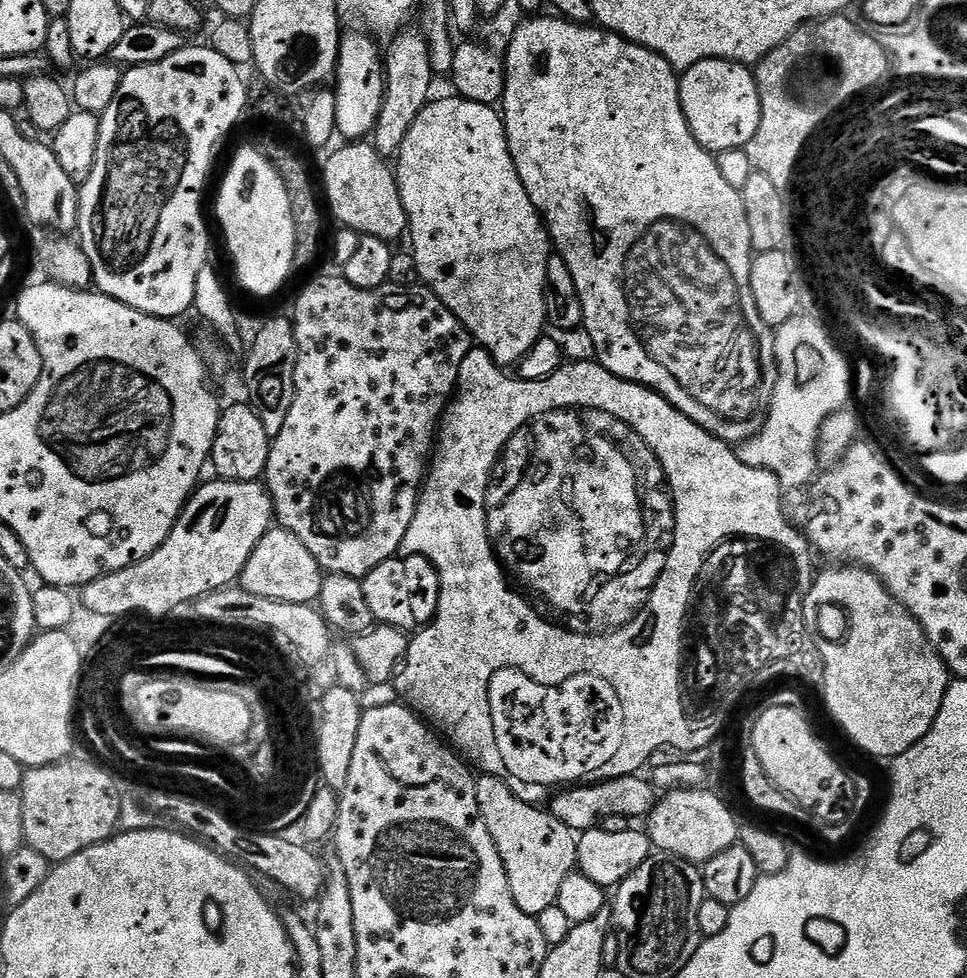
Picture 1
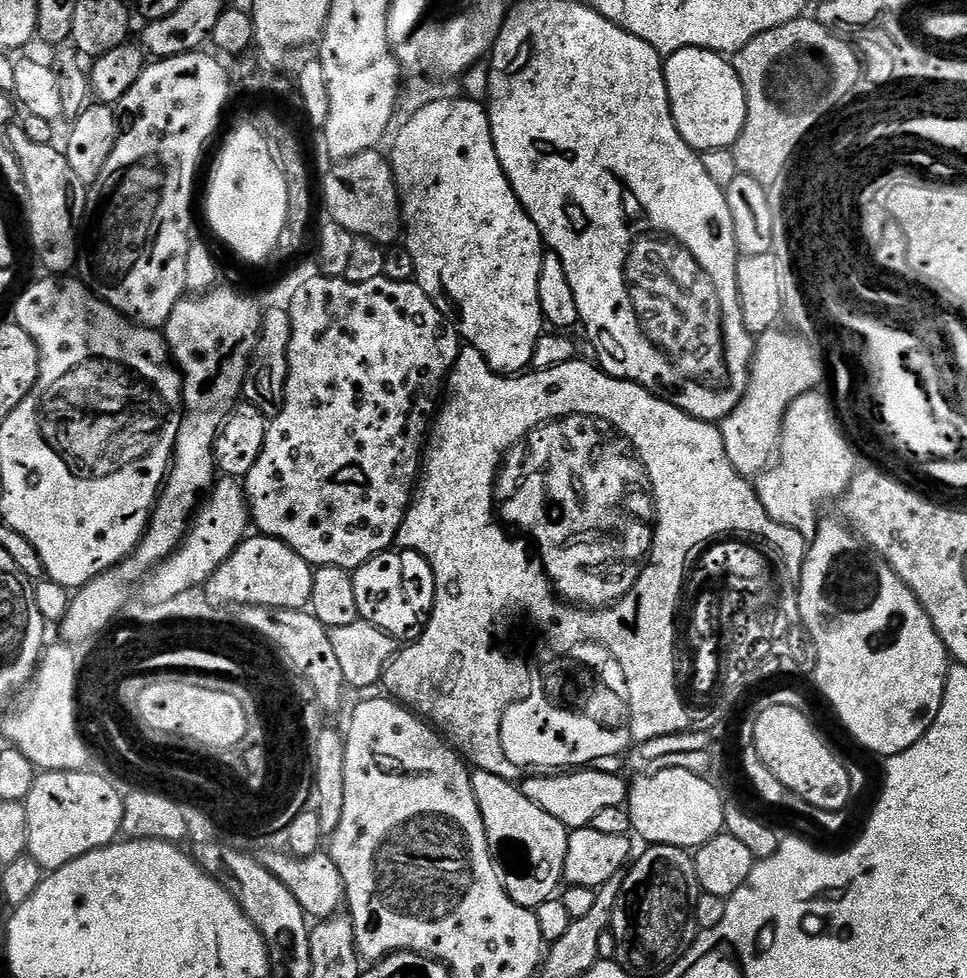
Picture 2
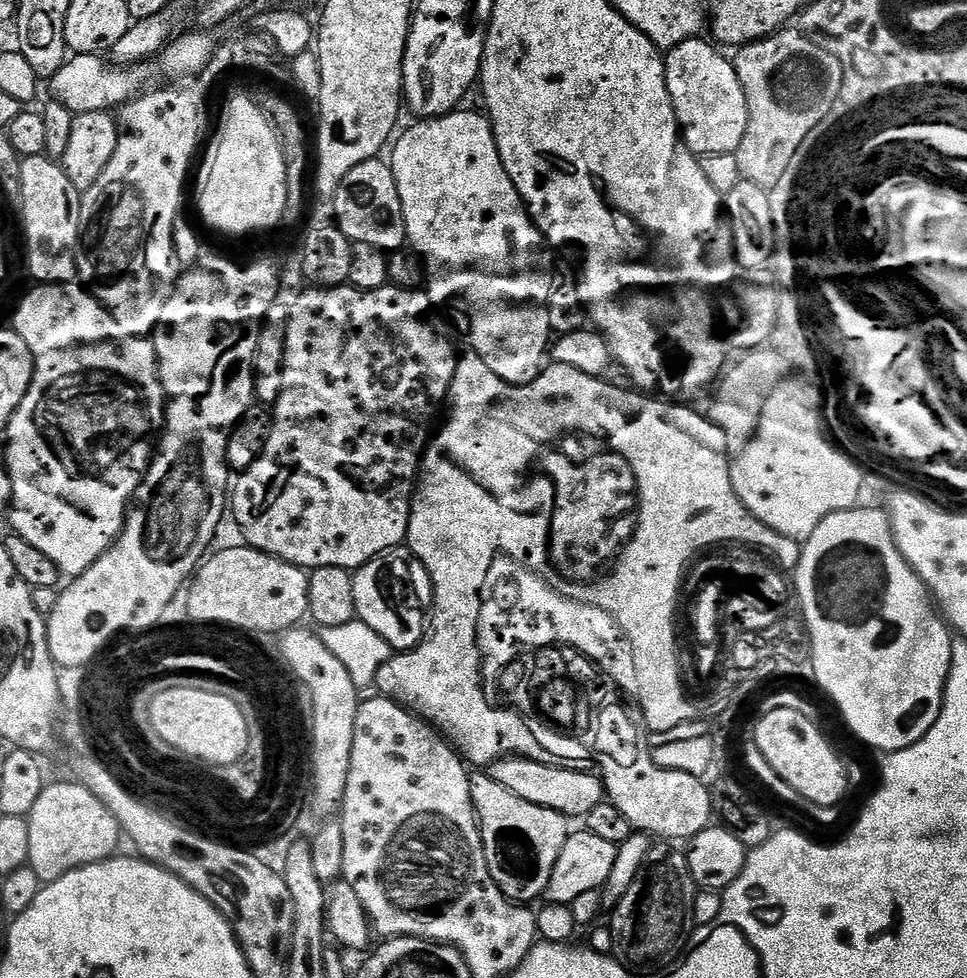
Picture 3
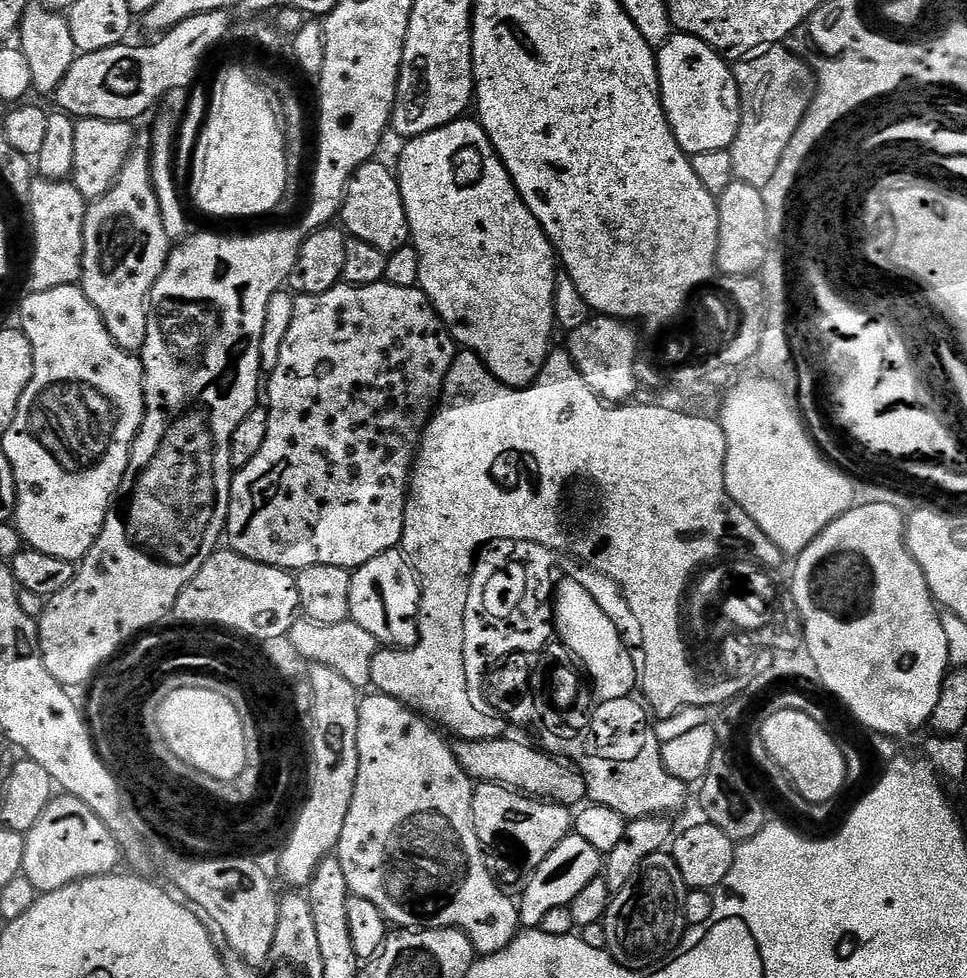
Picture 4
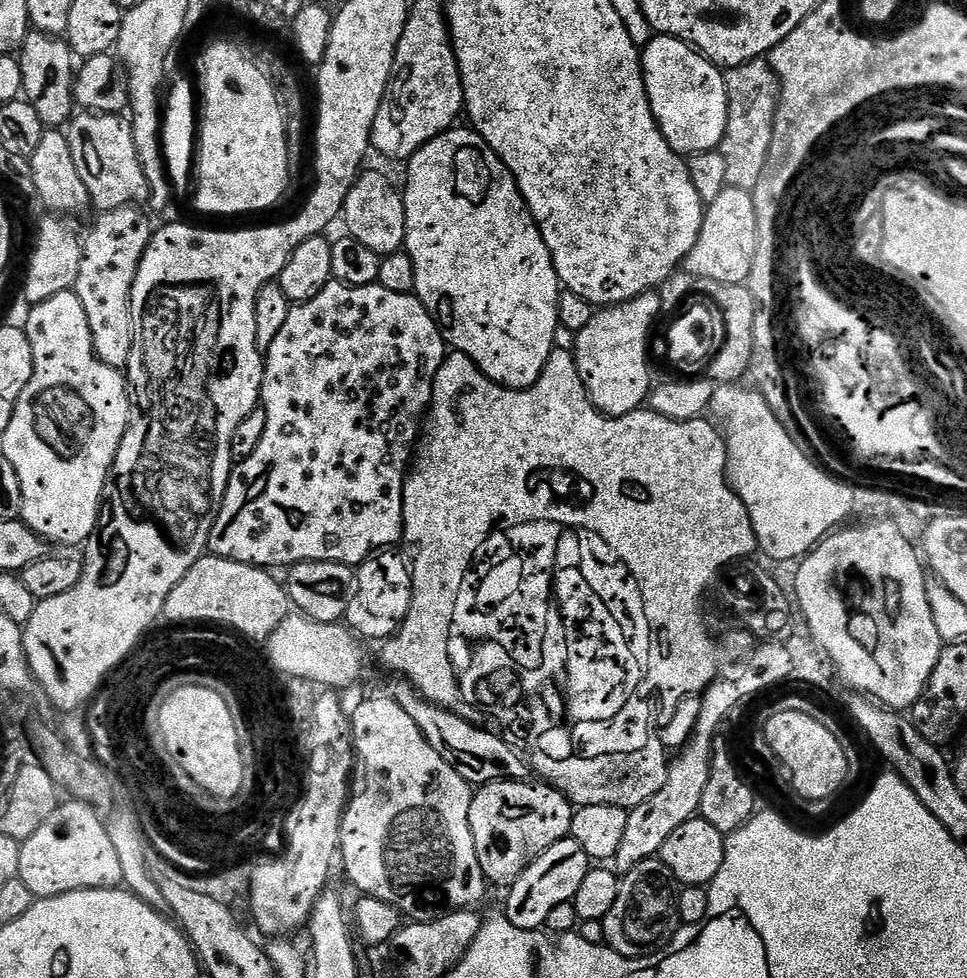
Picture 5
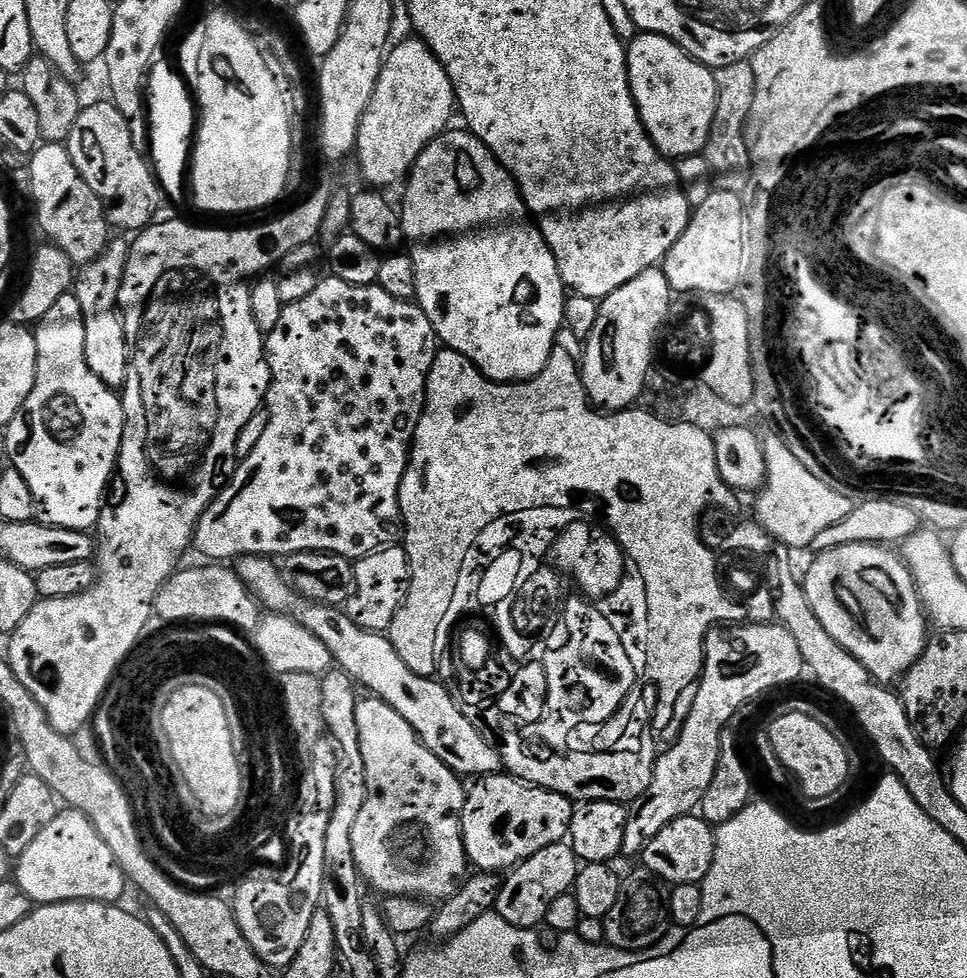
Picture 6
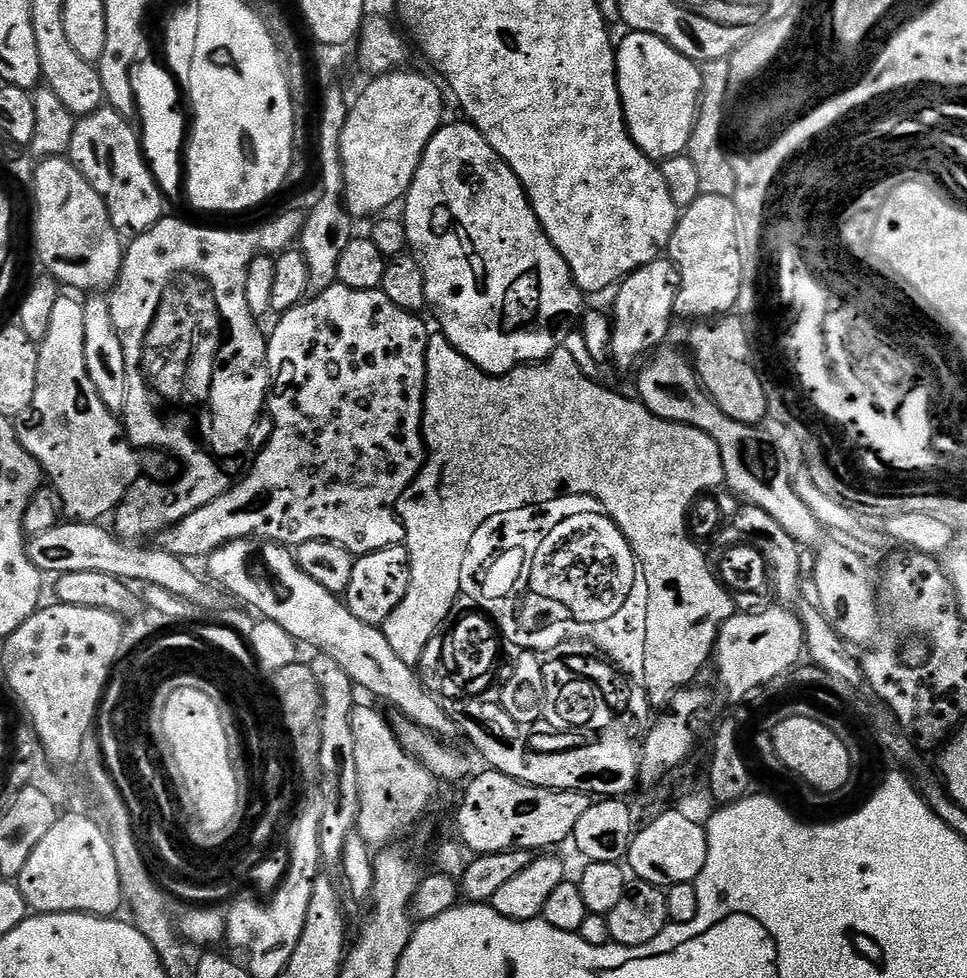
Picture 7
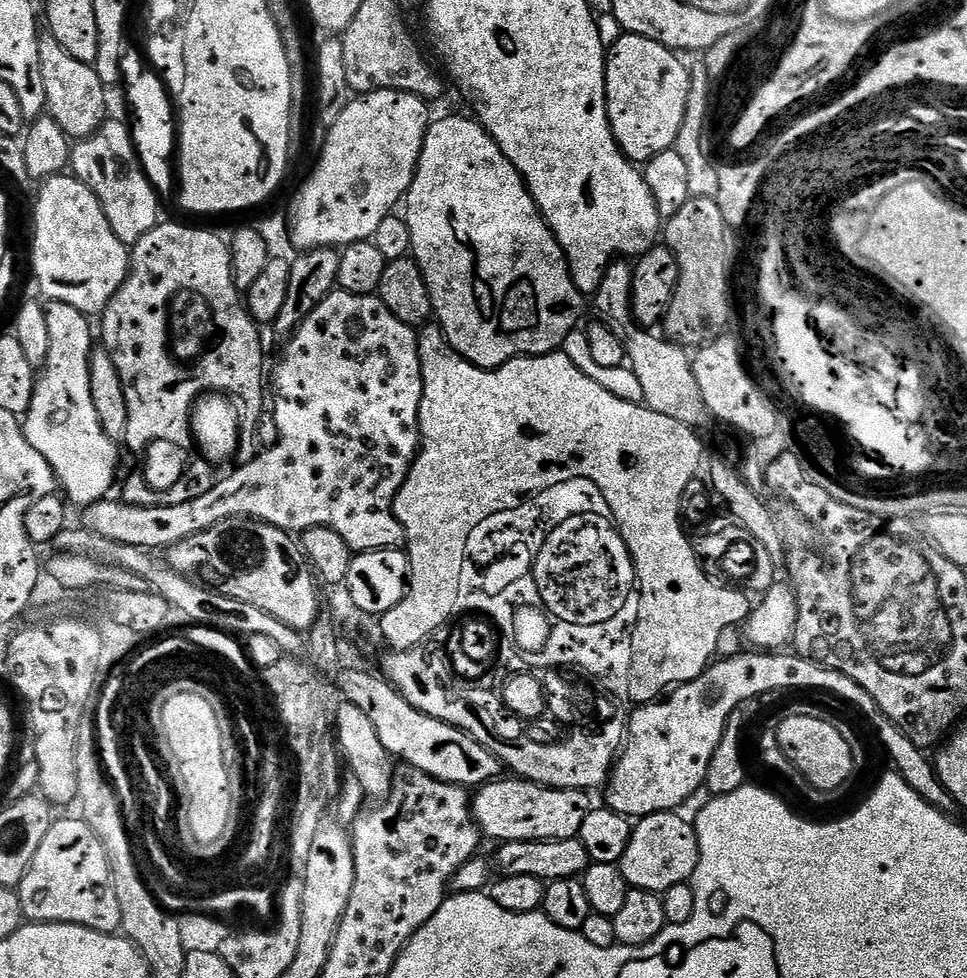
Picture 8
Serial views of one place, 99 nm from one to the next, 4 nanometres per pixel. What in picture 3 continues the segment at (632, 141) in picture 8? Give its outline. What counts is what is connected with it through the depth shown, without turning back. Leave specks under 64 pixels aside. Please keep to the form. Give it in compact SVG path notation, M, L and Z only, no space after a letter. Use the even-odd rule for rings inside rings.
M693 38L682 42L667 53L664 62L676 123L689 152L697 157L735 153L746 134L748 121L746 94L742 82L738 82L735 63L729 57L727 60L715 43L705 40Z

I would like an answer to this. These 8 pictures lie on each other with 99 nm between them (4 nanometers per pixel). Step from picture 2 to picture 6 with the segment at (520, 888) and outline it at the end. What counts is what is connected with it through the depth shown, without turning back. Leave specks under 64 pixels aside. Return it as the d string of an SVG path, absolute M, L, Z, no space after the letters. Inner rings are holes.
M493 774L473 784L467 789L460 819L464 849L473 869L503 873L567 837L574 811L567 796L526 784L511 774Z

